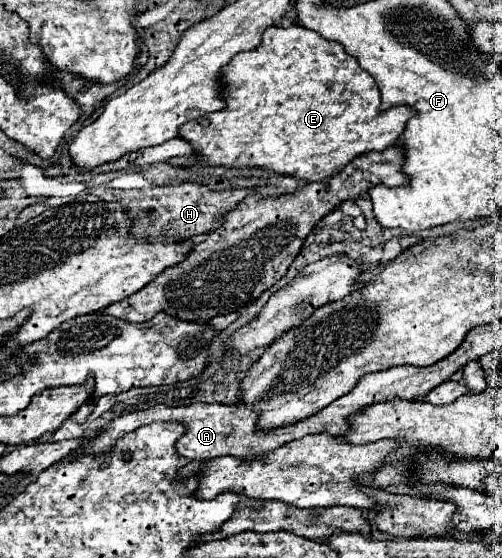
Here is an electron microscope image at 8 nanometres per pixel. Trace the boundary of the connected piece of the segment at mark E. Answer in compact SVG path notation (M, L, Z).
M292 25L288 29L268 27L264 31L260 47L256 47L252 51L244 51L244 53L232 57L232 61L226 65L226 69L220 71L220 83L224 83L222 97L226 101L226 109L222 109L218 113L210 113L208 117L202 117L200 121L188 121L178 129L178 137L188 141L192 145L192 149L194 149L194 153L200 157L200 161L204 165L210 165L210 167L222 165L222 167L234 167L234 169L244 169L244 167L248 167L248 169L268 169L272 173L290 175L290 177L296 177L296 179L308 181L308 183L322 181L326 177L334 177L336 173L340 173L354 157L364 155L368 151L384 151L390 145L394 145L398 141L398 135L404 131L406 121L412 117L410 107L404 107L404 105L402 107L392 107L392 109L380 113L380 91L378 91L372 75L358 65L356 57L348 55L340 43L330 43L324 37L320 37L318 33L314 33L310 29L304 29L300 25Z

